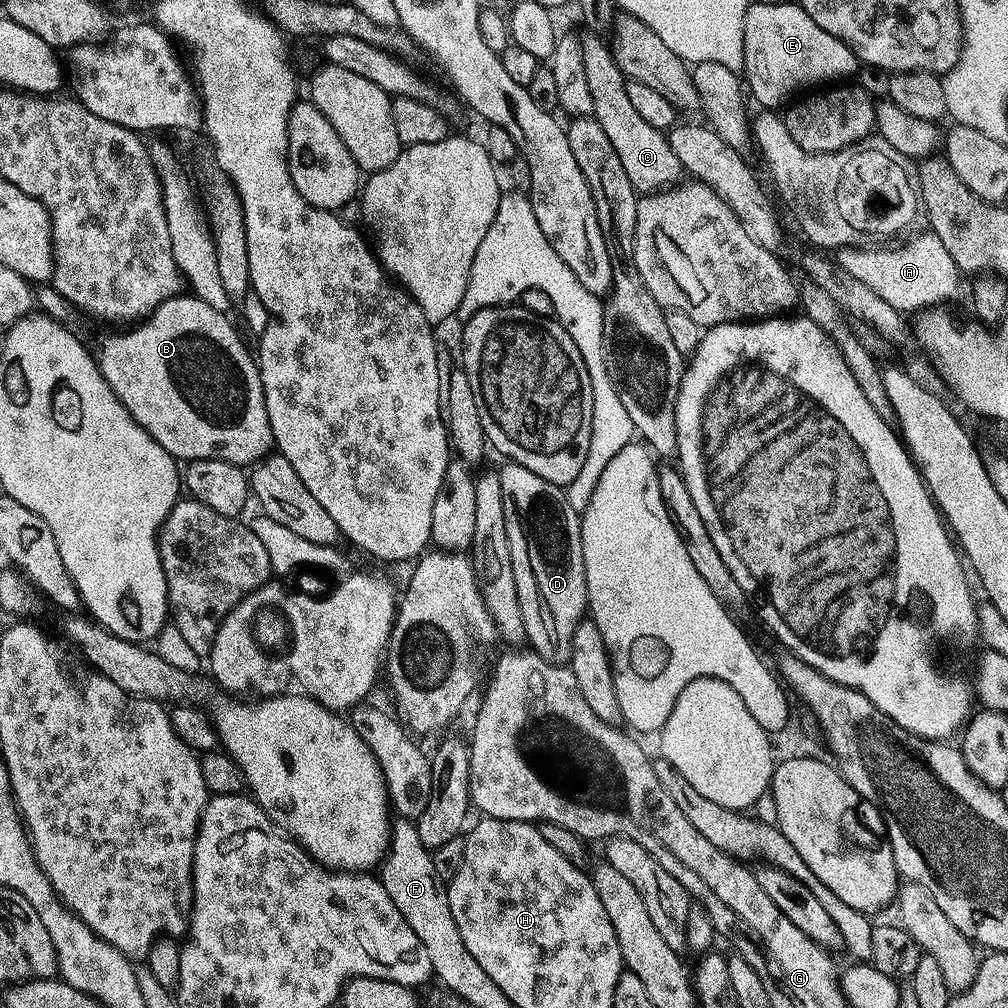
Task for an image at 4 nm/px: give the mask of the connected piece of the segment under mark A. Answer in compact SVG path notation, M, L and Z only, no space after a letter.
M924 230L921 236L906 241L901 248L856 249L849 246L839 249L838 264L846 270L846 274L854 274L858 282L866 282L878 298L890 302L890 306L905 314L947 305L962 279L954 258L950 258L946 246L942 246L940 239L930 230Z

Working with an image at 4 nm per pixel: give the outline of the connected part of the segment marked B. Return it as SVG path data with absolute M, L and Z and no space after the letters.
M194 294L172 296L166 302L160 303L151 315L145 317L141 322L135 323L127 330L115 331L118 333L106 337L100 346L99 354L98 352L96 354L96 361L100 372L106 378L110 388L114 390L115 396L126 406L127 412L164 450L175 456L177 461L221 460L231 464L251 466L257 460L263 460L265 456L273 451L274 445L272 443L272 431L270 430L270 418L266 414L266 402L264 401L264 391L262 390L259 363L254 359L253 353L252 356L248 353L243 340L236 333L235 326L227 320L228 318L225 313L214 310L214 306L202 302Z

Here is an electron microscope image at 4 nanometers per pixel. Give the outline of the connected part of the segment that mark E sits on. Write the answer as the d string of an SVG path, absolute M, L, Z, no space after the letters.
M749 3L744 15L742 76L751 99L753 96L761 109L779 109L785 101L797 95L795 92L799 88L811 89L829 82L840 82L855 77L857 72L856 55L841 40L834 38L834 34L826 34L826 30L822 30L822 26L818 26L818 22L814 22L814 18L810 18L810 14L806 14L799 3Z

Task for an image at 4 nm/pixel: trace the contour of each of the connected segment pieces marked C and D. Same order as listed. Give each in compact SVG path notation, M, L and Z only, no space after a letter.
M588 34L581 39L582 67L586 70L586 82L590 86L590 99L594 102L592 119L602 126L614 154L618 154L622 167L626 169L626 178L636 187L637 193L651 194L681 183L685 175L682 162L678 160L668 142L667 135L661 129L650 126L636 113L636 109L626 94L628 80L618 70L614 62L612 49L599 35Z
M504 462L504 465L499 465L498 471L504 495L510 562L514 566L514 586L518 590L518 606L522 610L527 643L531 651L538 653L546 662L567 665L572 659L574 630L588 612L586 566L582 558L580 533L581 513L570 510L570 502L566 502L561 485L546 482L546 478L538 478L534 470L526 470L526 466L521 464Z

